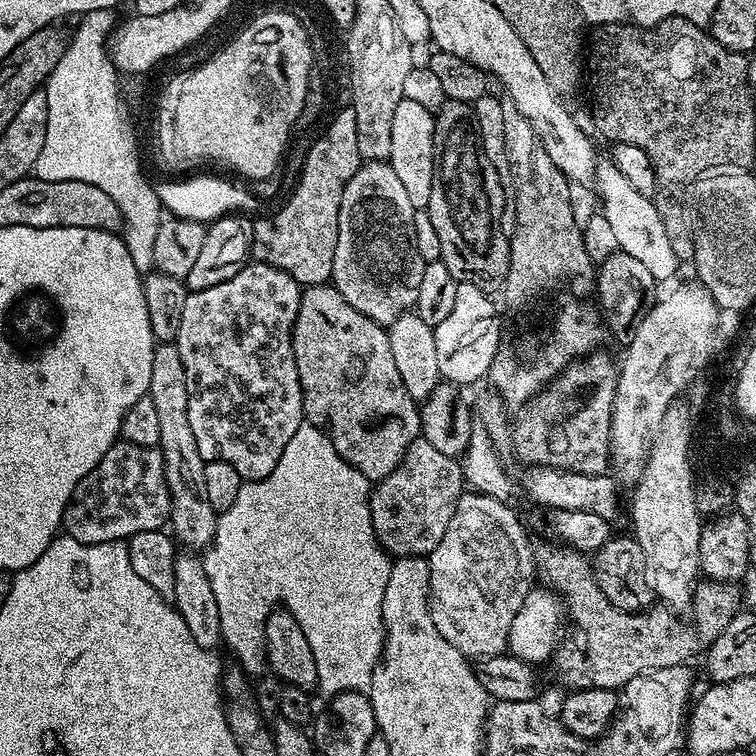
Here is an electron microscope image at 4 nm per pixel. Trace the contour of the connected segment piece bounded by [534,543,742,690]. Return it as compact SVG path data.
M551 543L544 544L535 549L536 575L539 583L545 588L551 588L553 592L562 597L562 603L566 609L566 620L572 624L572 633L565 635L556 650L552 654L550 667L556 671L556 680L565 684L565 689L579 690L581 688L610 688L619 690L623 688L630 678L634 678L643 672L658 670L666 666L678 666L688 662L688 659L695 654L702 645L707 646L726 630L733 616L742 608L742 592L735 583L719 584L717 580L708 580L701 583L698 588L698 604L700 600L700 636L692 628L687 628L679 620L675 611L664 606L653 606L642 612L623 612L616 608L602 594L600 587L590 575L590 560L585 553L576 551L575 548L567 546L553 546Z

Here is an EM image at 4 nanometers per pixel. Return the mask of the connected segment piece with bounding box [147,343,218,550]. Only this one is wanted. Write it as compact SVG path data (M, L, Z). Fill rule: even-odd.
M157 343L154 363L150 366L150 386L147 396L154 402L160 429L162 462L166 470L166 486L172 499L170 532L188 550L201 550L218 536L218 513L206 498L205 461L198 454L198 442L194 442L194 430L190 426L188 399L186 398L186 370L182 367L182 354L175 343Z

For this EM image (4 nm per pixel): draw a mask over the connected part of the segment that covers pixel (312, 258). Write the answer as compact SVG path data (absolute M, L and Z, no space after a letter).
M344 106L313 142L292 197L273 216L253 223L251 259L290 274L290 278L302 286L329 283L334 266L334 246L338 246L338 210L342 206L342 190L346 190L346 182L354 178L361 163L358 122L352 107Z

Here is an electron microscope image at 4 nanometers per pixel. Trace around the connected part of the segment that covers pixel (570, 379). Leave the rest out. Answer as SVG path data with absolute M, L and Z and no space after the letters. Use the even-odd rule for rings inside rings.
M604 350L590 352L562 369L537 396L532 396L525 404L519 405L517 412L520 413L514 416L510 428L510 445L516 451L517 458L528 459L529 465L541 468L564 468L567 472L578 474L605 475L610 468L608 443L617 375L617 361L612 361Z

